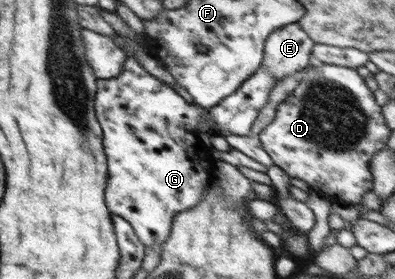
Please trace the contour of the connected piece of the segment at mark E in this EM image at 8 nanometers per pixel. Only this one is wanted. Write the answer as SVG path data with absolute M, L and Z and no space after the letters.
M300 25L283 26L267 37L261 67L277 80L303 70L312 60L315 43Z

